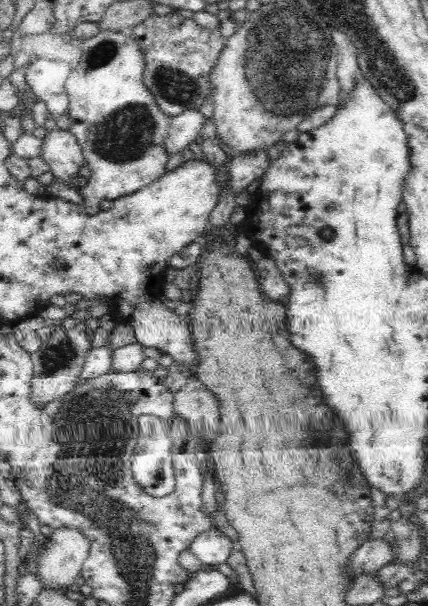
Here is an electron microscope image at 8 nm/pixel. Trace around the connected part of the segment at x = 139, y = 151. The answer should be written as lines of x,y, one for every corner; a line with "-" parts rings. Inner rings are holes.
100,31
98,35
82,41
81,50
80,63
69,73
65,89
69,96
69,130
91,169
88,184
80,190
85,197
83,206
88,214
96,214
100,211
100,201
136,193
167,172
166,165
170,157
164,139
171,117
161,110
148,86
144,85
144,57
132,31
129,34
123,31

